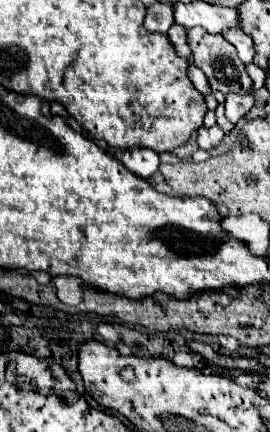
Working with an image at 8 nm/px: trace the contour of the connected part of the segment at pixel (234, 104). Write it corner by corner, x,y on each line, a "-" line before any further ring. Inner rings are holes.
248,92
248,94
226,94
226,118
236,124
252,106
254,106
254,96

